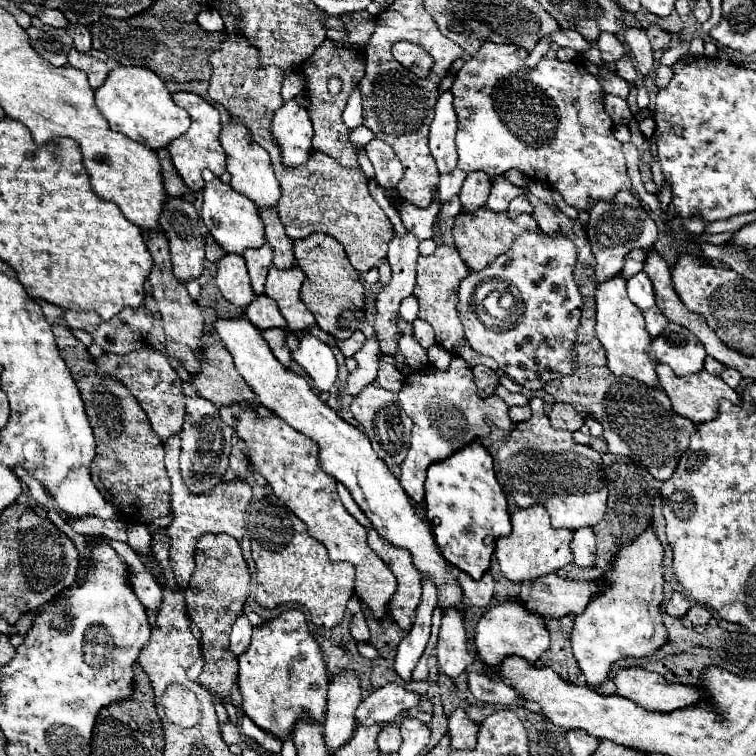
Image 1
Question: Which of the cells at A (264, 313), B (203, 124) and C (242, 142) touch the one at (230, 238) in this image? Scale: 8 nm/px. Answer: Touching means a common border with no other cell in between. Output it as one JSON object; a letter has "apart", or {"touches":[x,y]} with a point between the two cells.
{"A":"apart","B":{"touches":[202,176]},"C":{"touches":[244,195]}}

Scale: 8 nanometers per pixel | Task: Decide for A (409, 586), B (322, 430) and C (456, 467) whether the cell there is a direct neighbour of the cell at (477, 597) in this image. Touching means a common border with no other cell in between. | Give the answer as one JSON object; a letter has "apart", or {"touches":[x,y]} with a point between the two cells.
{"A":"apart","B":{"touches":[460,587]},"C":{"touches":[470,575]}}

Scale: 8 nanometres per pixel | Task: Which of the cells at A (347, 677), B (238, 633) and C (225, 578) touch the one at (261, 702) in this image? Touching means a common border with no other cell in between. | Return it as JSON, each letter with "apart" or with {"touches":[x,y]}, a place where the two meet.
{"A":{"touches":[325,700]},"B":{"touches":[249,643]},"C":{"touches":[237,670]}}

